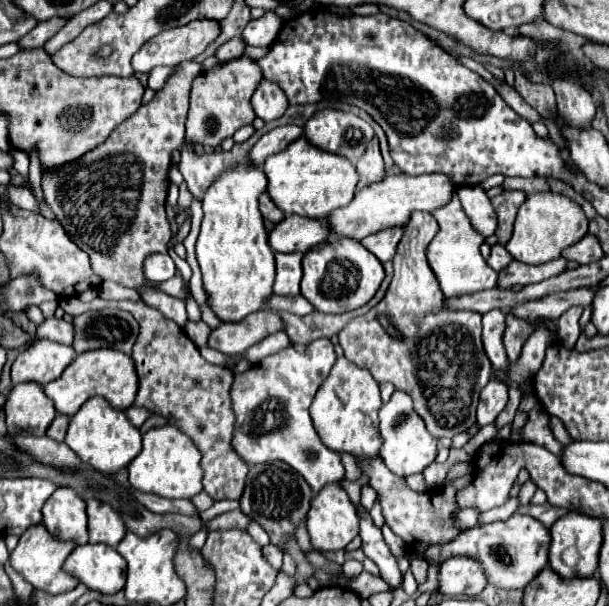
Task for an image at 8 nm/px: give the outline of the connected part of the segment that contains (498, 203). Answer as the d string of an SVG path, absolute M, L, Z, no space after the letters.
M518 189L516 191L504 191L504 193L490 199L490 203L496 211L496 217L498 217L496 237L498 237L500 245L506 245L510 241L514 217L516 217L518 207L524 203L524 199L526 199L526 193L518 191Z

